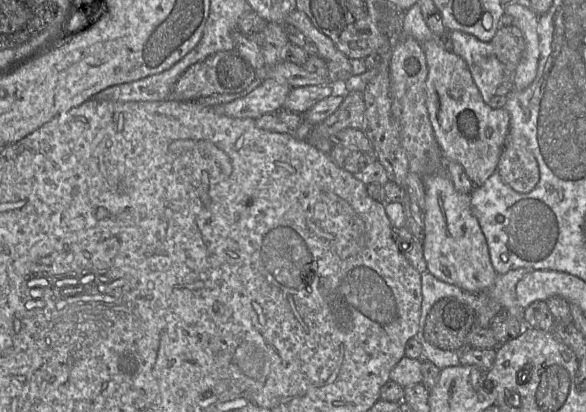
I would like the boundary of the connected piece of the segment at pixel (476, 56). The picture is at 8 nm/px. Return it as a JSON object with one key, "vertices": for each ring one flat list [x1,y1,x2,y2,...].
{"vertices":[[457,30,451,31,450,36,453,52,466,62,483,101,489,104,504,76,503,65,496,57,492,45]]}

